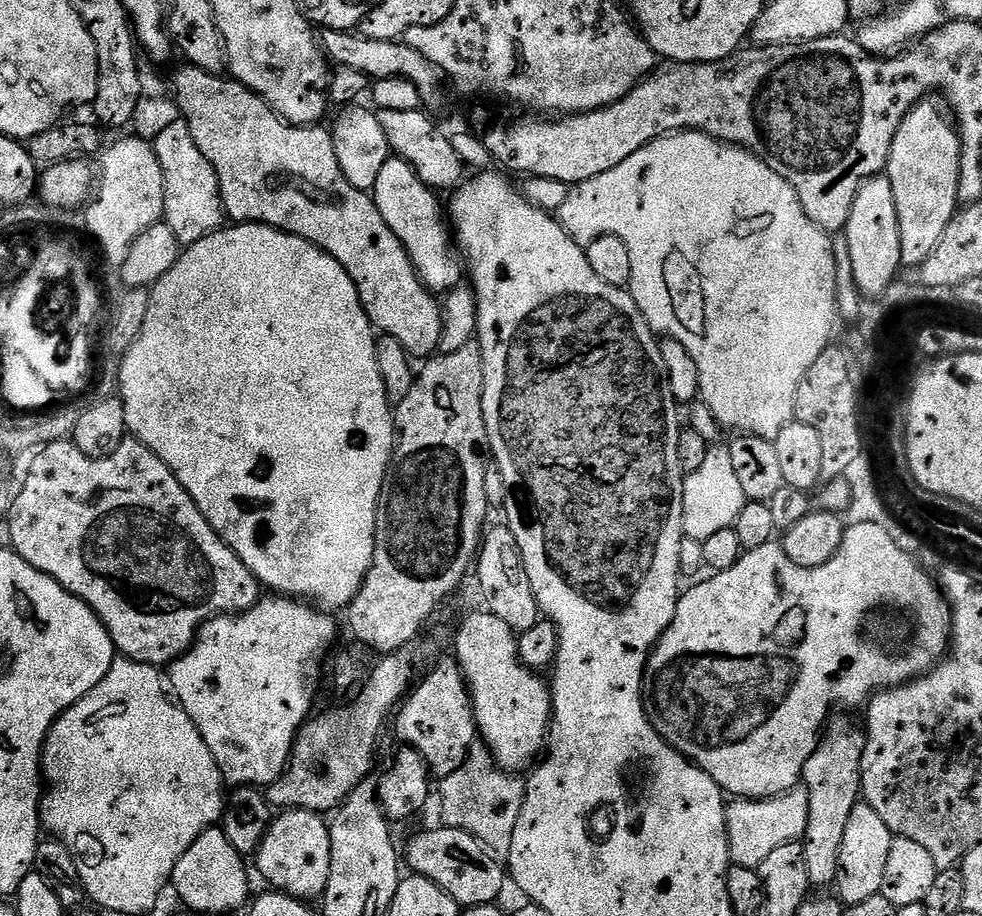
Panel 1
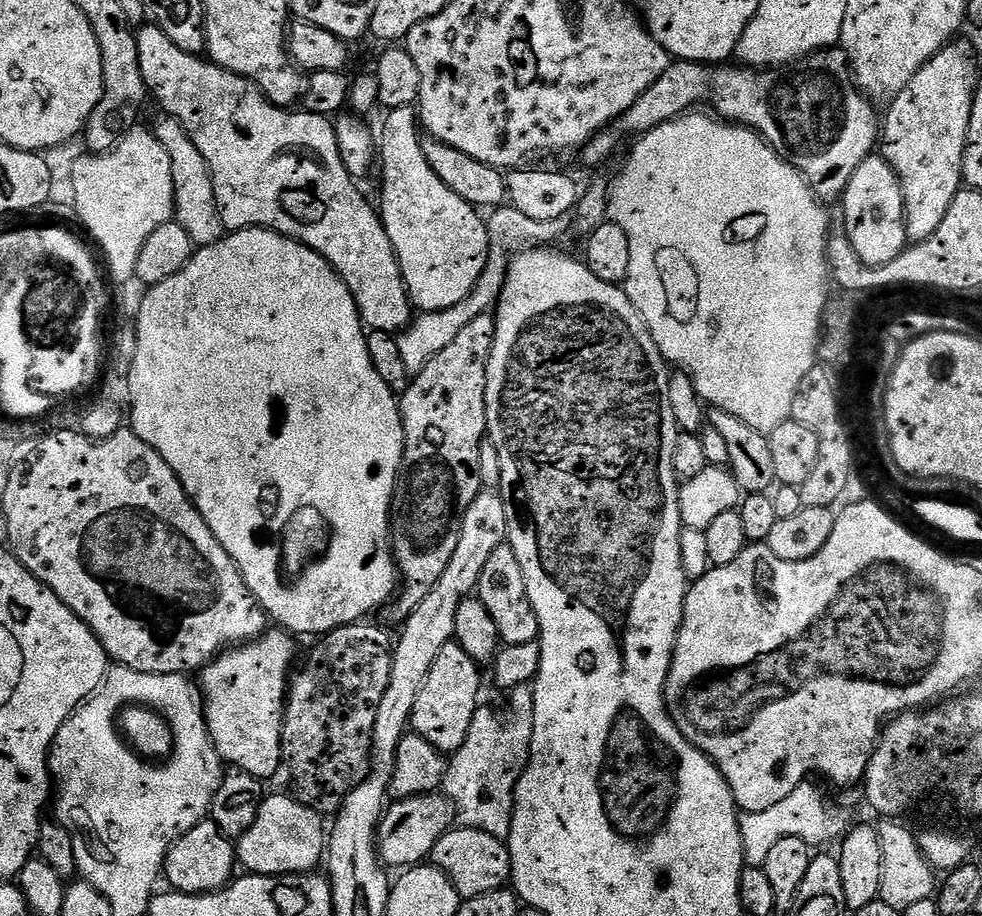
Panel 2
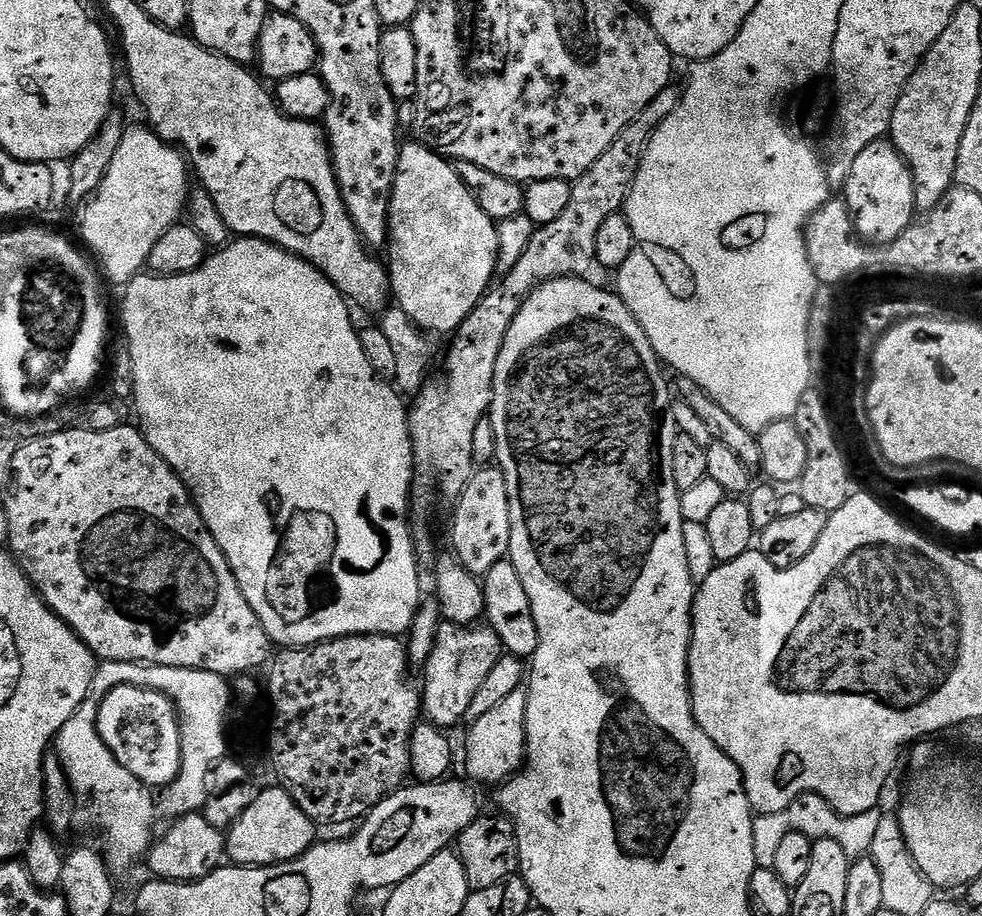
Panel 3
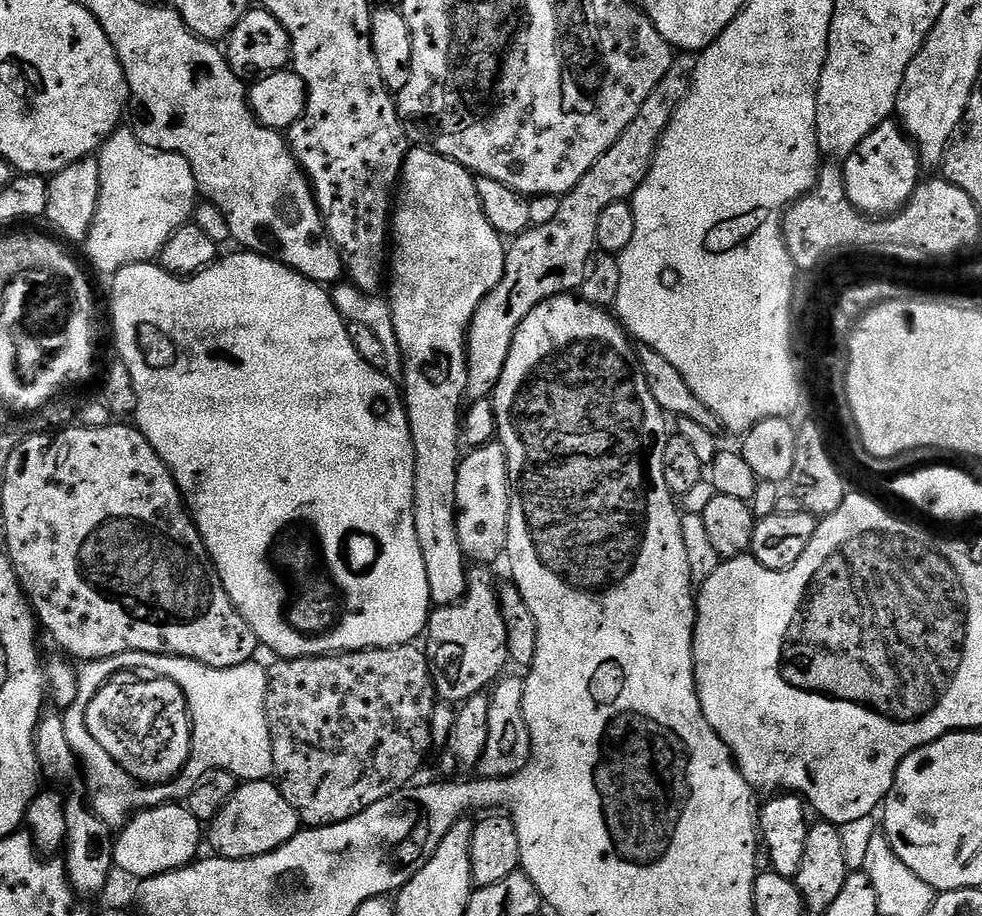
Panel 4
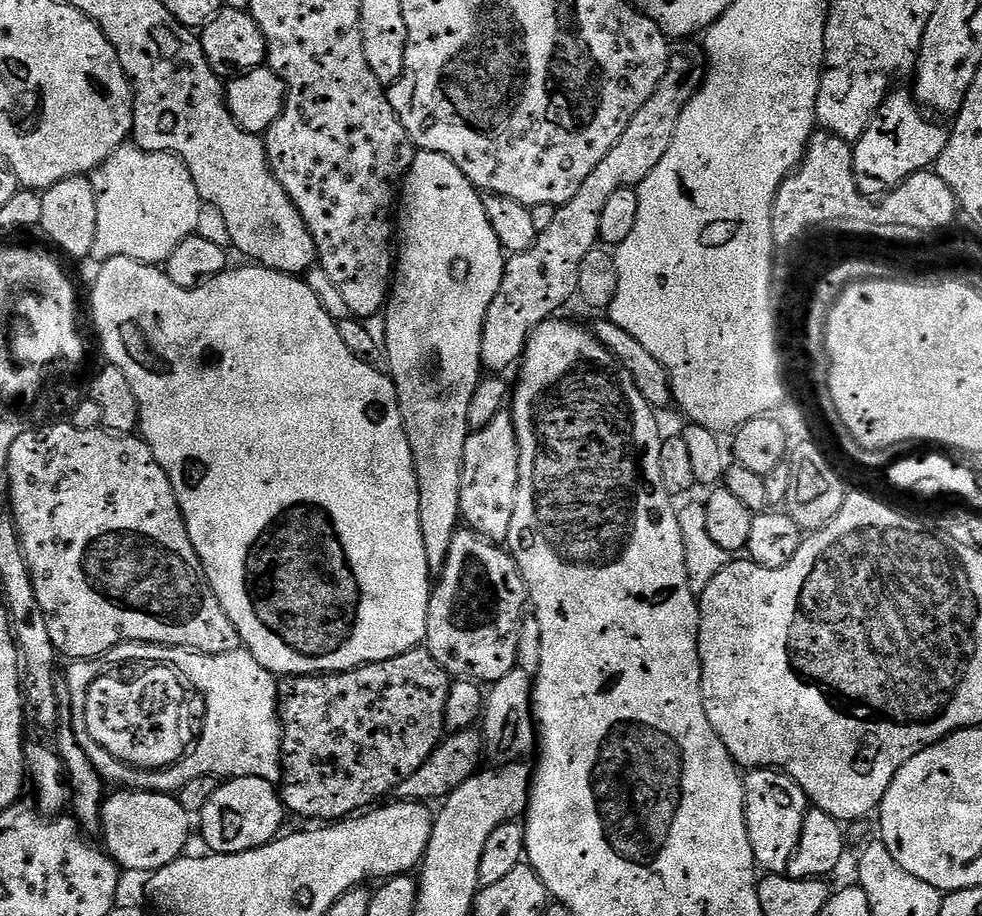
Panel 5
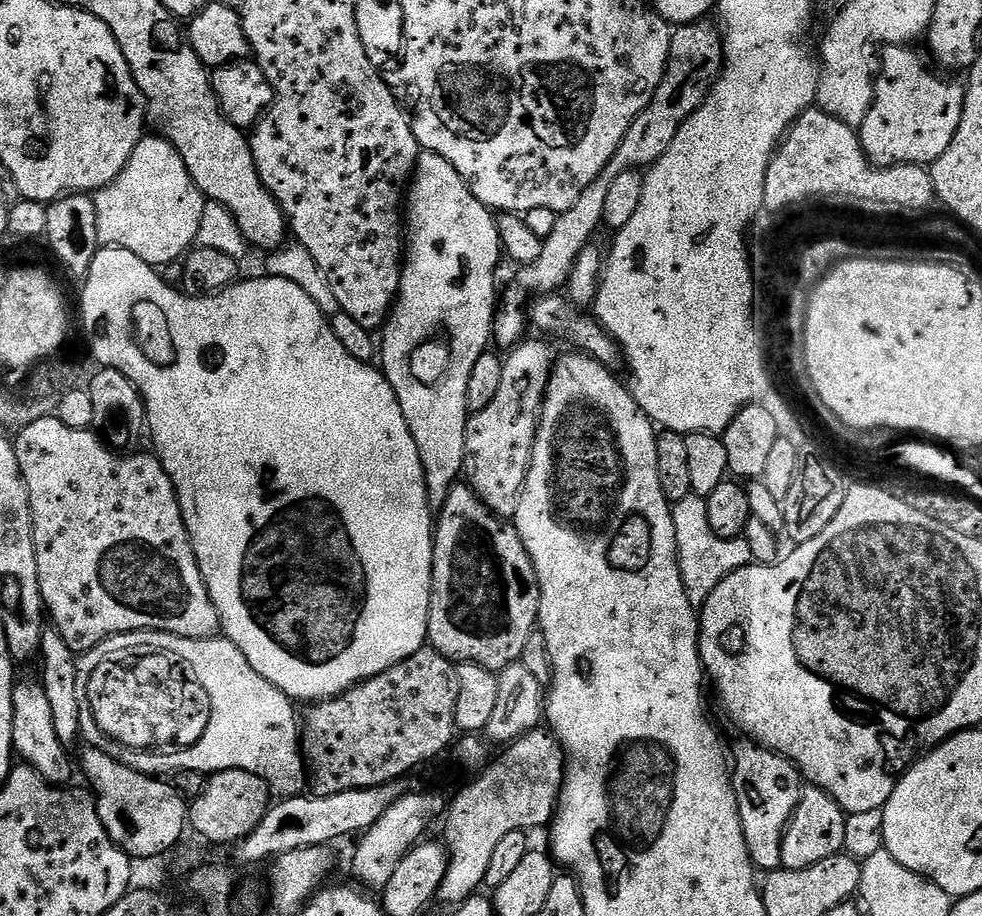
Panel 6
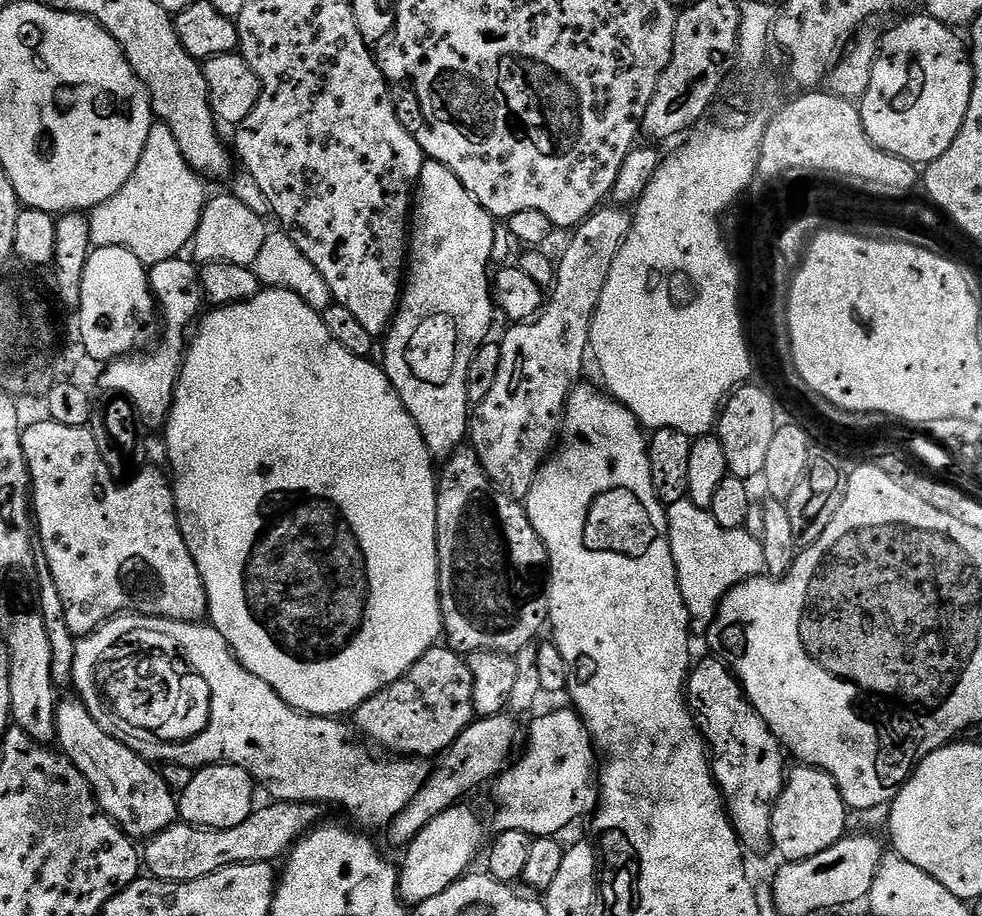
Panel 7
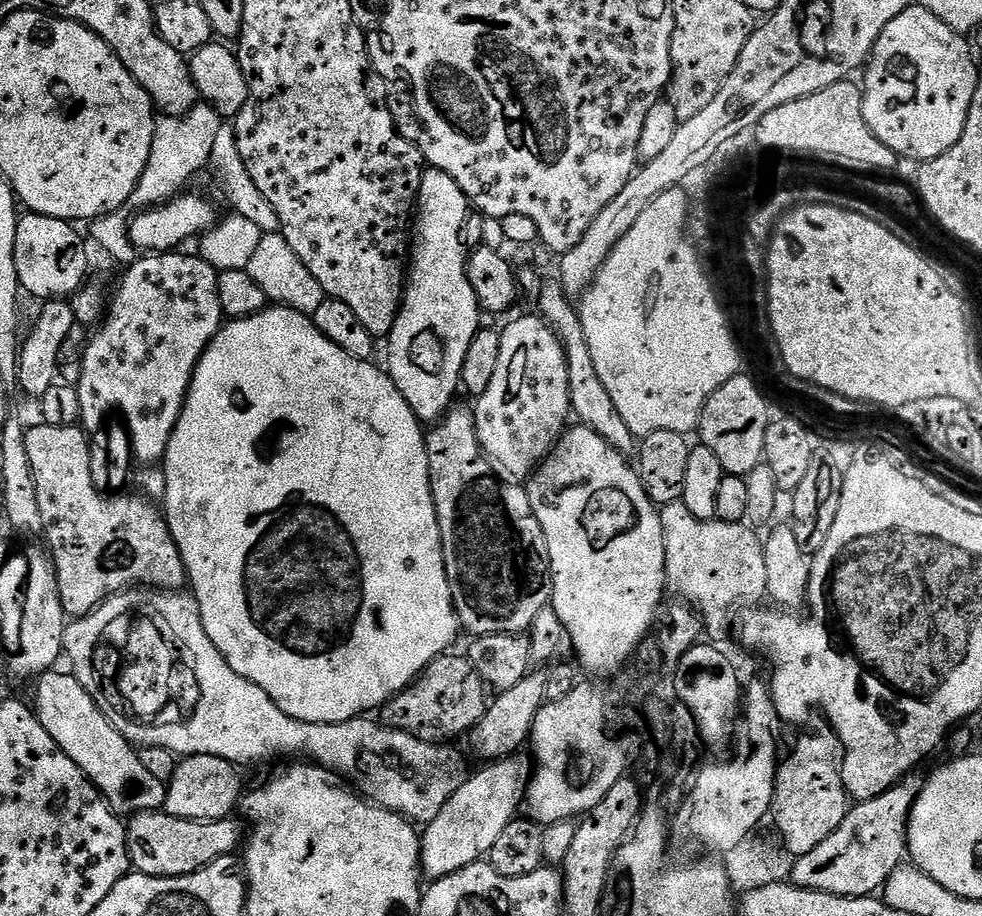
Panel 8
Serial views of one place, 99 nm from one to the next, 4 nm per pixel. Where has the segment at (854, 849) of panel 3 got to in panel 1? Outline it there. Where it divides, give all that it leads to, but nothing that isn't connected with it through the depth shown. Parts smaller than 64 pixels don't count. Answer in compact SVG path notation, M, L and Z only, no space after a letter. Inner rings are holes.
M802 786L791 788L790 791L769 800L741 799L736 803L740 804L729 803L726 807L728 855L735 867L759 869L760 864L766 862L766 857L773 850L778 850L778 846L803 841L810 802L808 791Z

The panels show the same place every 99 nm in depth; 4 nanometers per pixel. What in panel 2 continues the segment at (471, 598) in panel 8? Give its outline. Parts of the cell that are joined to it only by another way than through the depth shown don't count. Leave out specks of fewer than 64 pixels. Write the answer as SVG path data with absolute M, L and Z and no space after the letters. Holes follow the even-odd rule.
M453 642L442 646L438 658L434 658L434 666L430 666L430 674L426 674L422 690L418 690L418 702L414 702L410 721L411 731L417 736L426 738L430 746L434 746L442 753L451 754L458 751L462 742L466 742L466 730L470 730L470 722L478 707L476 695L480 692L480 668L477 660L470 658L470 654L466 654L466 650L462 650L460 644Z

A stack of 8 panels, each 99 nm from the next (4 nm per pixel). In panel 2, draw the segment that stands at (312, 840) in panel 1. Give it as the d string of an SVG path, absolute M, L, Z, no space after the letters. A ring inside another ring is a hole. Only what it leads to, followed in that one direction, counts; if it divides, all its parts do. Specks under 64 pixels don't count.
M265 795L264 801L260 804L258 816L254 818L254 826L246 830L239 840L235 841L236 859L239 867L245 873L254 876L286 876L298 872L311 873L321 867L322 861L326 856L326 820L319 812L315 812L310 806L298 802L291 795L272 796Z

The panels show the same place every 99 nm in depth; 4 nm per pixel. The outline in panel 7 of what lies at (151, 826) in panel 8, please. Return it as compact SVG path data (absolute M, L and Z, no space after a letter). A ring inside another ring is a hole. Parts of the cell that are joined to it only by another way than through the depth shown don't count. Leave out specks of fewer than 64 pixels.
M268 802L265 808L257 807L250 814L250 818L242 822L242 826L234 826L226 830L198 828L195 824L177 822L143 845L142 864L147 871L148 868L152 871L149 873L155 879L181 884L187 880L206 878L206 874L214 874L219 868L231 864L276 862L276 859L280 855L281 859L297 840L317 827L321 819L320 812L321 809L314 804Z

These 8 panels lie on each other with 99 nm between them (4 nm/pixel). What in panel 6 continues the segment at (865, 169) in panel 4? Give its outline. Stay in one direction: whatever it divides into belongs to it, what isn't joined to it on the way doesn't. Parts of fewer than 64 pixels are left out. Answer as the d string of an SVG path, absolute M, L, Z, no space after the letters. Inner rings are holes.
M889 44L883 49L878 60L876 89L870 106L870 114L866 114L866 118L858 129L864 153L868 155L873 164L881 168L889 168L895 164L930 166L939 156L946 154L946 146L954 142L954 134L958 134L958 122L962 122L965 85L947 80L947 78L952 78L939 71L931 72L928 69L929 57L923 51L922 53L915 52L914 49L915 47L906 44Z

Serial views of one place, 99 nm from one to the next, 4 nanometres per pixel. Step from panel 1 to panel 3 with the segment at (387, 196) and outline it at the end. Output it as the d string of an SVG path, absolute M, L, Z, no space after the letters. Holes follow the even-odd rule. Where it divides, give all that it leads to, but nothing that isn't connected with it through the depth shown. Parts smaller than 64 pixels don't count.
M419 142L401 143L396 167L396 181L388 207L389 260L386 267L390 277L390 292L400 311L404 312L429 334L455 333L457 328L476 308L497 275L498 258L497 221L491 220L476 201L476 195L458 178L456 165L451 159L427 148Z

